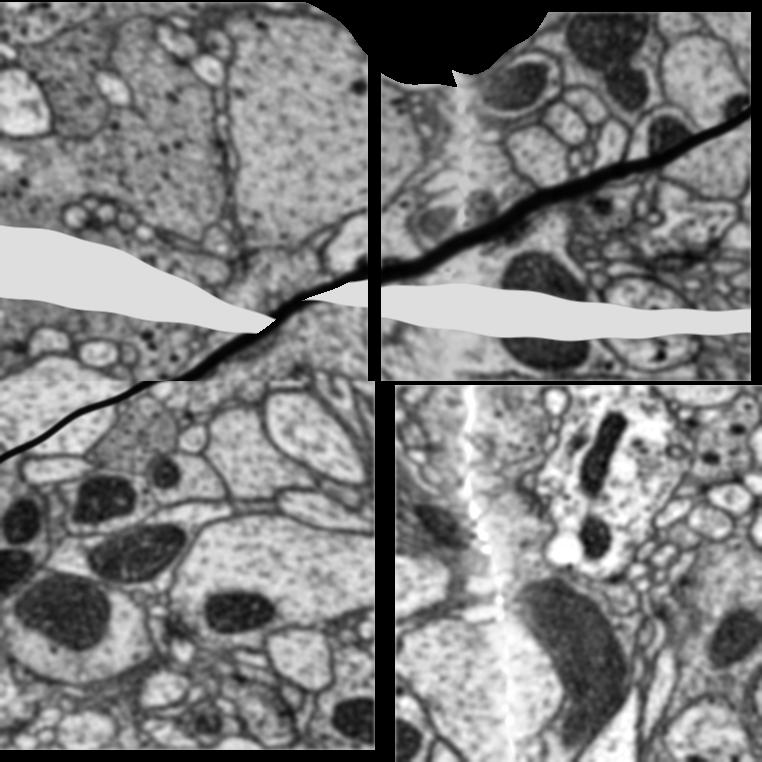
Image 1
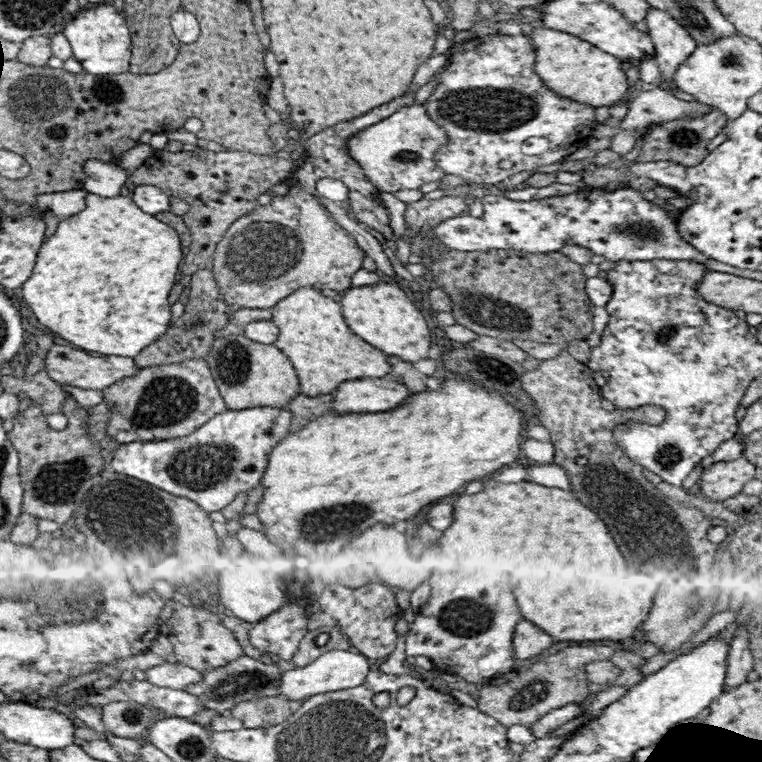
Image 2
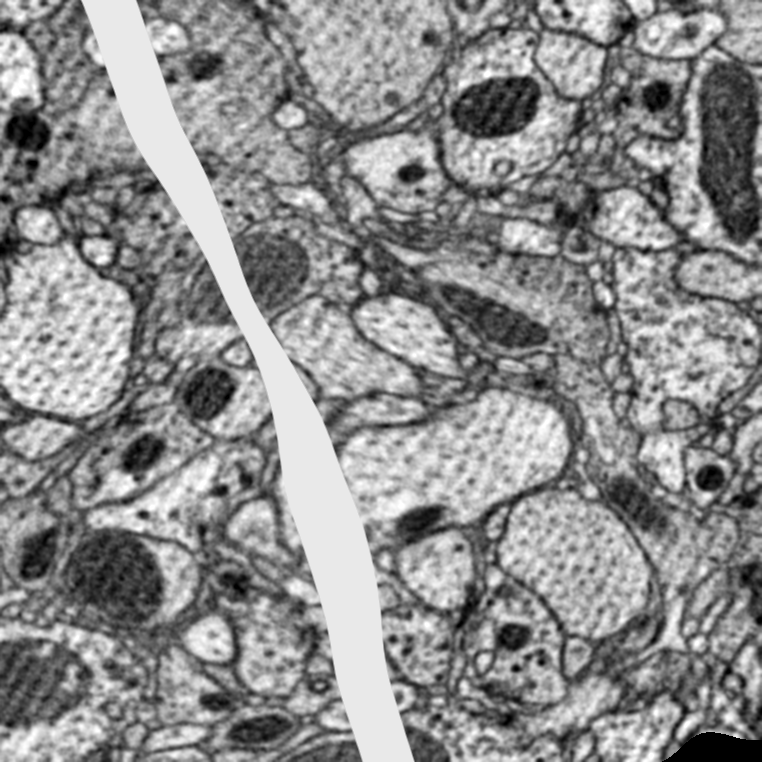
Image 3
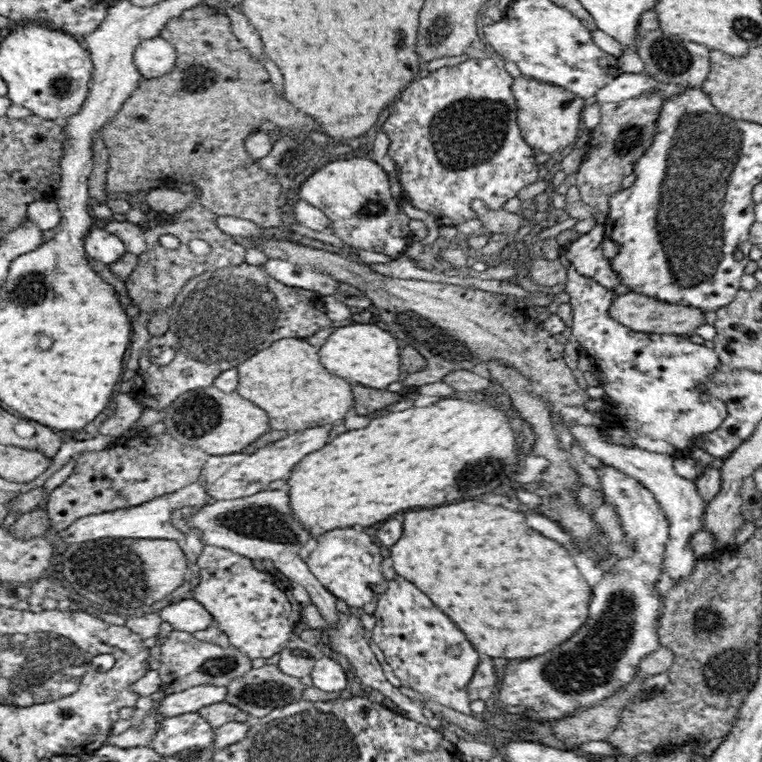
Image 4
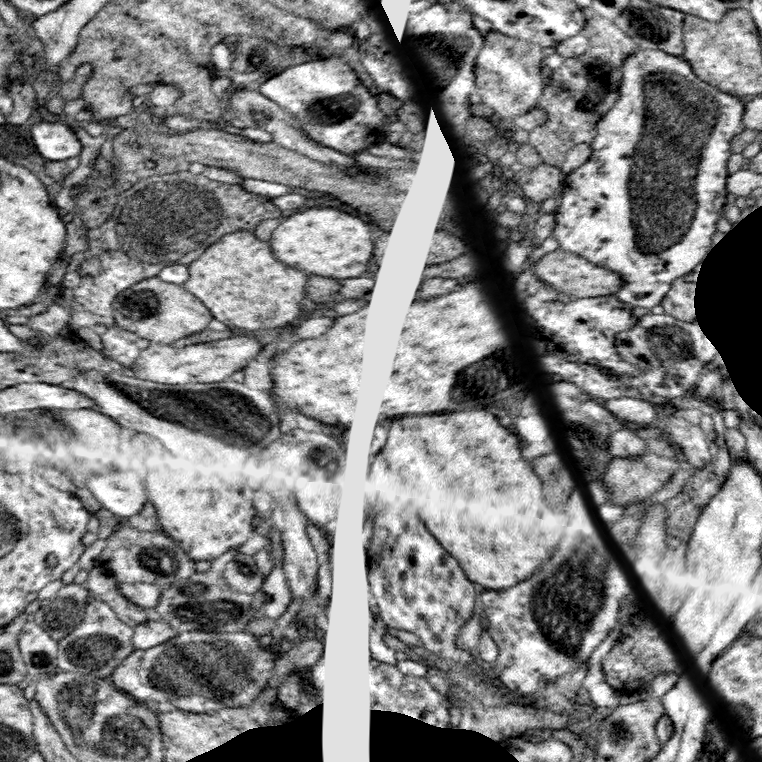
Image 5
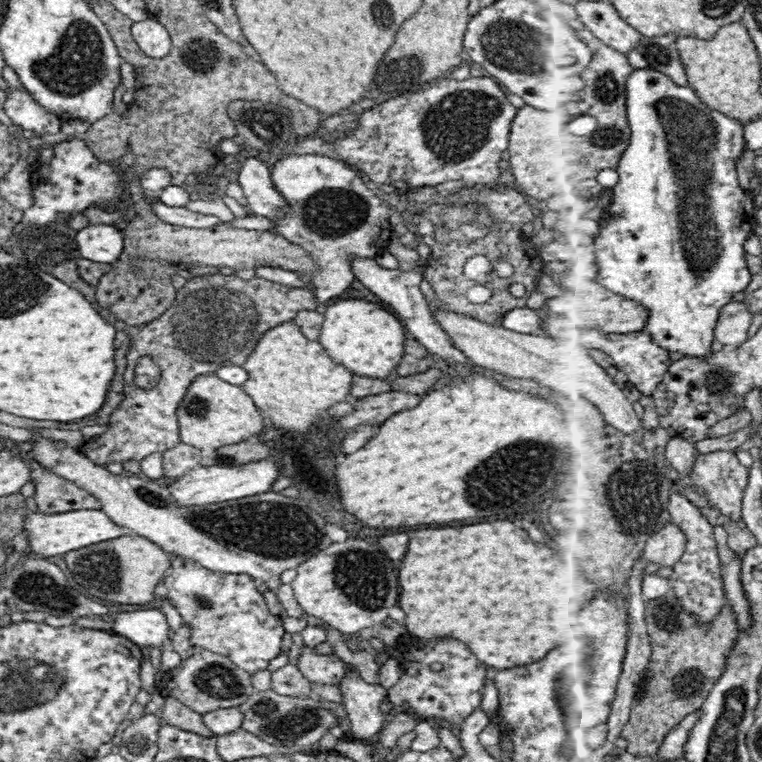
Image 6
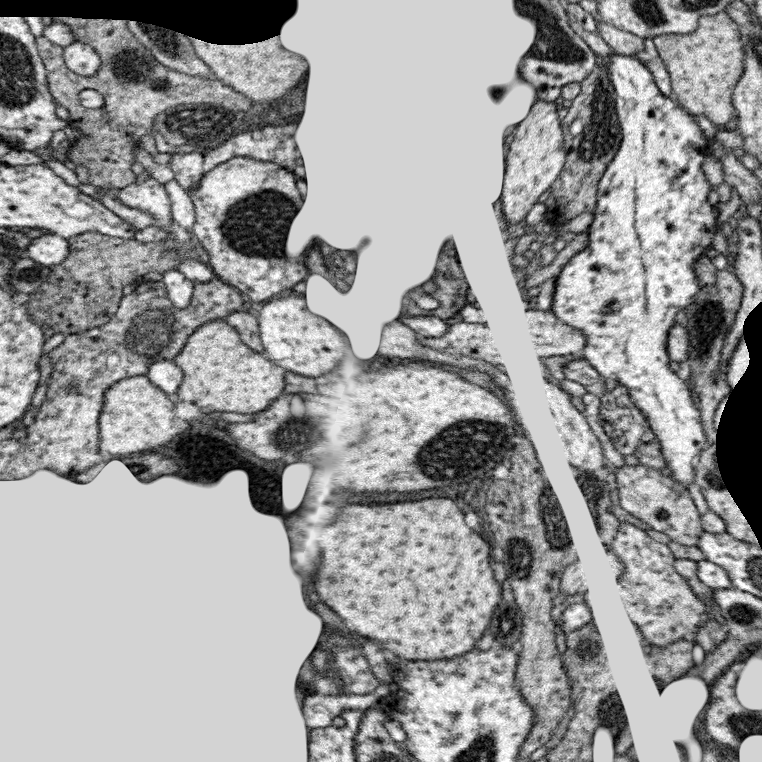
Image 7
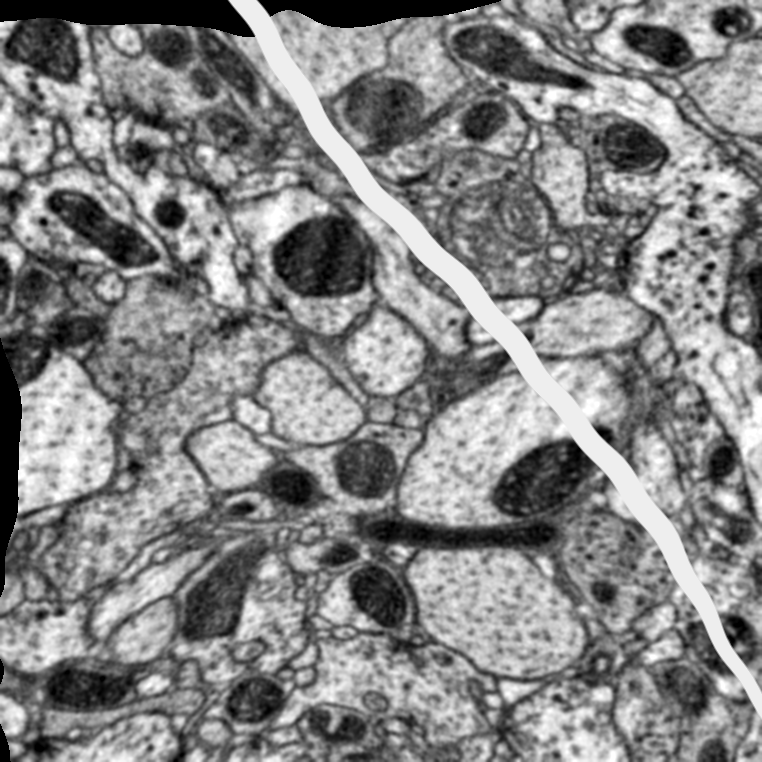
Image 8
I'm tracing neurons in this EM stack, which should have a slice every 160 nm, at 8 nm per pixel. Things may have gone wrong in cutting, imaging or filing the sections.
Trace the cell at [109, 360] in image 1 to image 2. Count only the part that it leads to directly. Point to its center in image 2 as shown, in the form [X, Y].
[151, 200]

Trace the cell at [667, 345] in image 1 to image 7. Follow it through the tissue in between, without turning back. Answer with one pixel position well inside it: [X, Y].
[649, 223]

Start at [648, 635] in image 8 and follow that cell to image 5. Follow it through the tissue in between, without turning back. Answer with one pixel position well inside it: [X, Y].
[633, 477]

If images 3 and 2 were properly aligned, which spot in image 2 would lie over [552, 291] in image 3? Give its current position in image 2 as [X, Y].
[527, 276]

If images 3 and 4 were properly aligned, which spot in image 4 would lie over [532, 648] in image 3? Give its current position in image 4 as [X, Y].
[440, 655]

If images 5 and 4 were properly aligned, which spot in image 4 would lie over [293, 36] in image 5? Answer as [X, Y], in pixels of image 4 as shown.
[316, 129]

